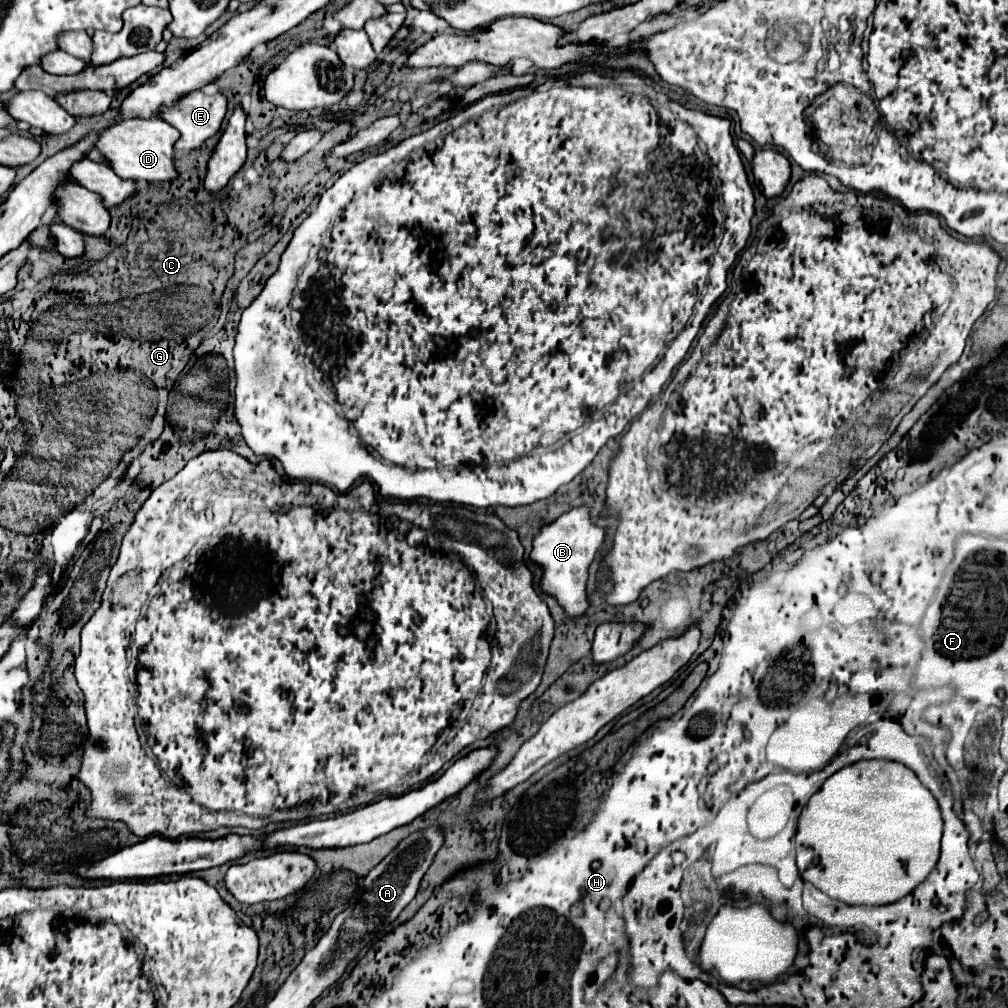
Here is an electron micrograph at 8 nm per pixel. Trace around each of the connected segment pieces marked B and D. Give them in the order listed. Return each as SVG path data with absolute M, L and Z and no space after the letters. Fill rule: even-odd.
M585 506L573 508L559 516L553 524L547 524L541 528L541 532L533 540L533 552L531 560L539 562L543 566L543 580L541 590L555 596L559 604L565 608L567 616L577 618L581 616L589 602L585 594L585 582L587 582L587 570L591 560L595 558L597 550L601 548L605 540L605 531L591 524L589 510Z
M129 118L105 128L95 142L95 150L99 150L115 174L123 178L145 182L175 180L177 170L173 166L173 144L177 138L179 132L159 118Z

